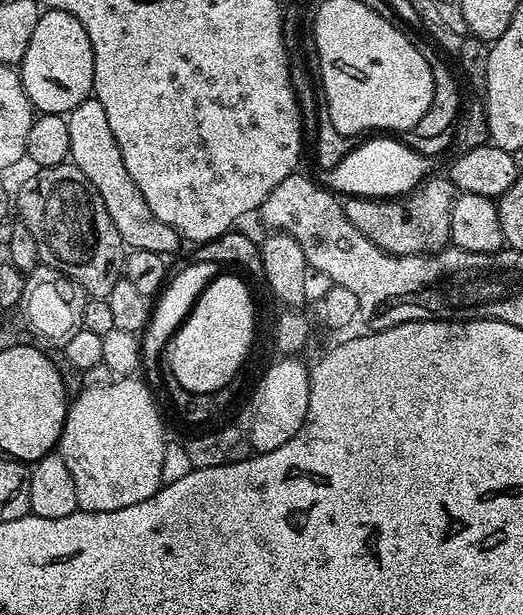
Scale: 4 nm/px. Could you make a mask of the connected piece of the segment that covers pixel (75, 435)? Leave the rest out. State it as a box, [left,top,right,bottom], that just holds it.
[57,376,168,514]

